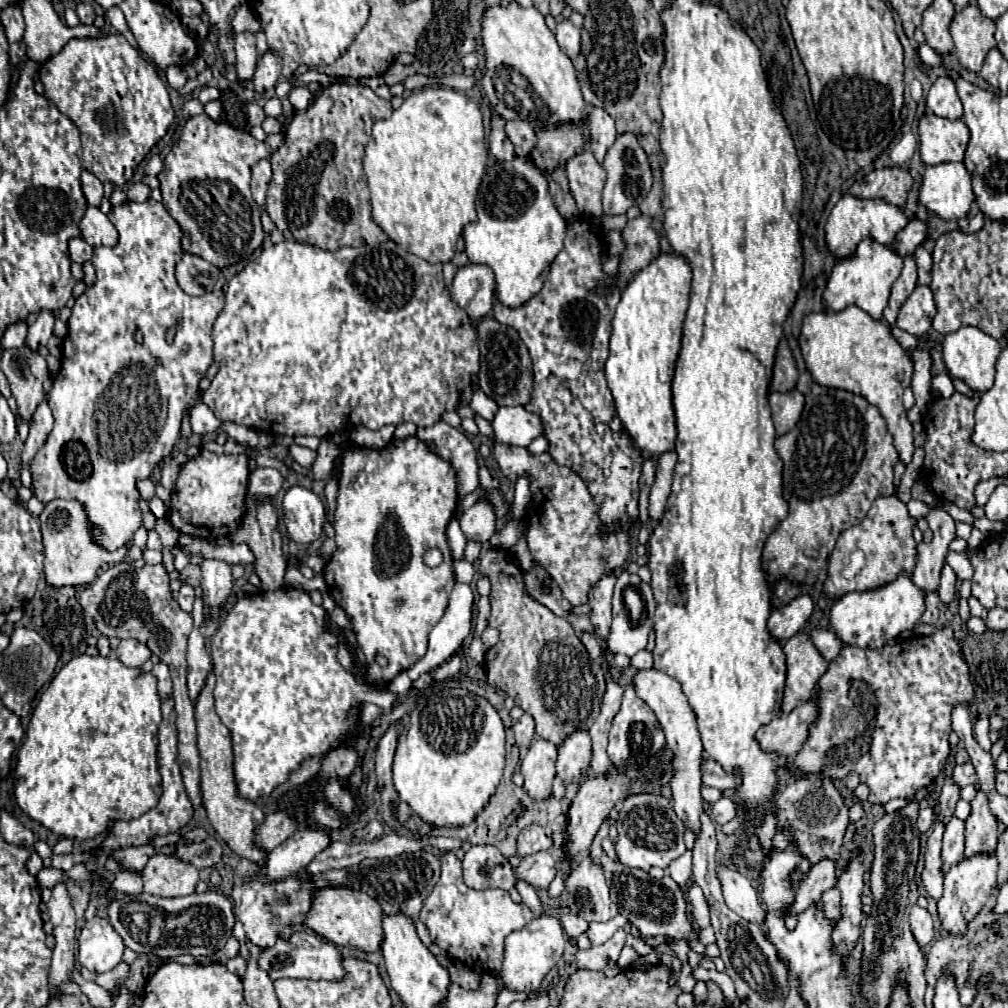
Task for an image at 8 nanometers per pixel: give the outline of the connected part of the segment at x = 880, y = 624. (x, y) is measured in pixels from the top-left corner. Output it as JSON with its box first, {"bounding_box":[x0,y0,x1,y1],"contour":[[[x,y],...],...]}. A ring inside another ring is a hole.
{"bounding_box":[831,572,925,648],"contour":[[[901,572],[893,582],[869,592],[849,592],[831,608],[831,626],[843,644],[859,648],[881,648],[921,620],[925,612],[925,590],[915,586],[911,574]]]}

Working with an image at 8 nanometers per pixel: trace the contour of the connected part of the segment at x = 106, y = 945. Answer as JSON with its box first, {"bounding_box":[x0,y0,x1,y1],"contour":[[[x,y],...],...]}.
{"bounding_box":[79,918,123,974],"contour":[[[105,918],[87,920],[79,936],[79,964],[91,972],[101,974],[113,970],[123,960],[123,938],[113,930]]]}

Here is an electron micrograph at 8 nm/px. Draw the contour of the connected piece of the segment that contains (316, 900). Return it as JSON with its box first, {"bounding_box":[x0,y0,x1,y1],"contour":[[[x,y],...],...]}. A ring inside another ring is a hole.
{"bounding_box":[305,886,383,952],"contour":[[[325,886],[313,890],[313,900],[305,916],[305,926],[313,928],[317,934],[325,936],[337,946],[353,946],[363,952],[373,952],[379,950],[383,940],[381,918],[383,918],[383,910],[379,902],[367,896],[365,892],[351,890],[345,886]]]}

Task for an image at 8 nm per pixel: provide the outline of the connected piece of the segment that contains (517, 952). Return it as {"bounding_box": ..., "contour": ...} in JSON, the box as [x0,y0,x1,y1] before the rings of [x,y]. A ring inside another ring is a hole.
{"bounding_box":[501,914,565,994],"contour":[[[541,914],[533,918],[523,930],[513,932],[505,938],[505,958],[503,958],[503,970],[501,970],[501,980],[505,988],[511,990],[523,990],[527,994],[535,992],[547,972],[561,960],[565,948],[565,934],[563,926],[555,916]]]}

